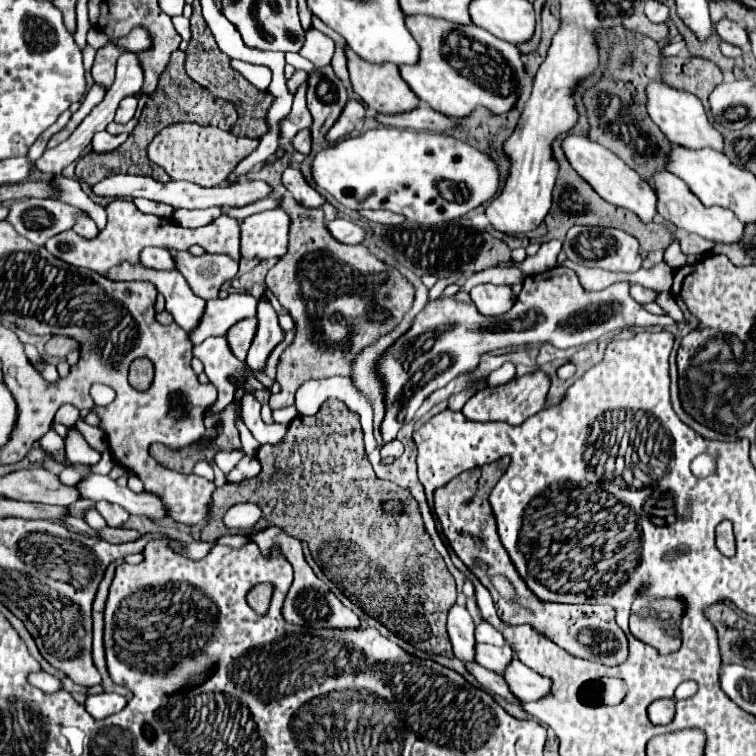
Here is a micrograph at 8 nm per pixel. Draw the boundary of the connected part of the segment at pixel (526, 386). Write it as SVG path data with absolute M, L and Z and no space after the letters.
M529 373L523 377L517 377L501 387L487 387L483 391L477 391L463 407L463 415L475 421L505 421L509 425L519 425L527 417L539 413L545 407L545 399L541 399L541 389L549 387L549 379L541 373Z

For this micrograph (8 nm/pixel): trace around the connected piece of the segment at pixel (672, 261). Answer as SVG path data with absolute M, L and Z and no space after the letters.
M675 239L664 251L664 261L673 270L677 270L687 265L686 255L683 255L680 249L679 239Z

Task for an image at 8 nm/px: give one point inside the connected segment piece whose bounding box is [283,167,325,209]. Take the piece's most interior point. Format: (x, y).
(303, 193)

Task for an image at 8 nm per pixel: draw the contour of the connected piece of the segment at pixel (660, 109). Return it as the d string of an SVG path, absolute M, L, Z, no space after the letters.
M651 83L647 87L647 97L649 97L647 111L653 119L653 123L667 135L667 139L673 145L681 145L681 147L687 147L687 149L705 149L705 147L709 147L709 149L715 149L715 151L723 153L725 139L715 127L711 127L711 123L707 119L707 113L703 109L701 101L695 95L673 89L667 83Z

